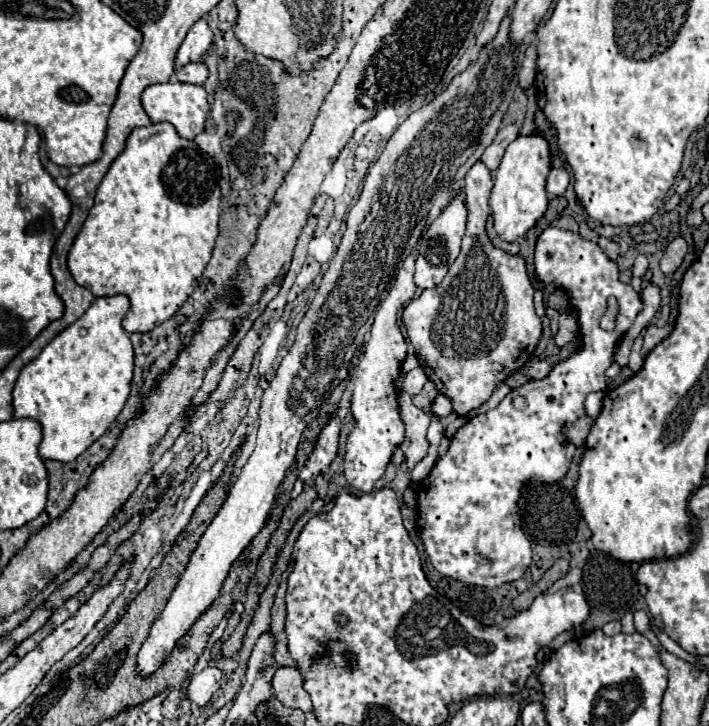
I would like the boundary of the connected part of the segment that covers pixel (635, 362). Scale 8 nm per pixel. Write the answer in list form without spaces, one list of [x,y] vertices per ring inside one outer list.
[[[638,337],[636,339],[636,343],[634,343],[634,349],[632,349],[632,355],[630,355],[630,369],[636,373],[638,369],[640,369],[640,365],[642,365],[642,357],[640,357],[640,347],[642,347],[642,337]]]

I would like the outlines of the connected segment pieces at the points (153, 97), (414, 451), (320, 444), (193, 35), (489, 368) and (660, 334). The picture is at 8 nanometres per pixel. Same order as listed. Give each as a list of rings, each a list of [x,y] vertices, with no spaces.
[[[180,81],[150,85],[142,93],[142,107],[148,113],[148,117],[152,119],[152,123],[168,121],[174,125],[178,135],[184,139],[194,139],[198,133],[204,131],[208,101],[206,101],[206,91],[200,85],[190,85],[190,83],[180,83]]]
[[[406,391],[400,393],[400,415],[404,415],[404,423],[406,423],[406,439],[402,441],[400,449],[404,451],[408,471],[412,471],[422,461],[426,449],[430,447],[426,439],[430,417],[412,403],[412,395]]]
[[[332,417],[330,423],[322,429],[306,465],[298,473],[298,479],[302,483],[306,485],[312,483],[318,475],[322,475],[328,469],[328,465],[332,465],[332,461],[338,455],[338,435],[340,435],[340,419]]]
[[[200,19],[200,21],[196,21],[190,27],[184,43],[180,45],[180,51],[176,55],[176,69],[184,67],[184,65],[188,65],[192,61],[200,61],[202,55],[204,55],[204,51],[210,45],[212,45],[212,31],[206,25],[206,21]]]
[[[478,161],[466,173],[464,183],[468,221],[462,251],[450,265],[444,281],[434,289],[422,291],[402,313],[402,323],[416,349],[420,367],[436,389],[452,401],[458,415],[468,415],[480,407],[510,373],[520,371],[532,357],[542,335],[524,259],[496,249],[486,235],[488,197],[492,191],[490,171]]]
[[[668,324],[665,327],[648,327],[644,331],[644,347],[642,347],[642,357],[646,357],[662,339],[666,339],[672,333],[674,325]]]

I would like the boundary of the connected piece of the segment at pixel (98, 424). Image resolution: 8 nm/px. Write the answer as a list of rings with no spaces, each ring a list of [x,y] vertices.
[[[126,295],[114,297],[96,297],[88,311],[68,325],[62,333],[58,333],[42,353],[32,359],[18,375],[18,381],[12,391],[14,419],[28,417],[40,423],[42,427],[42,443],[38,447],[38,455],[42,459],[54,461],[74,461],[80,453],[84,453],[98,437],[104,435],[108,425],[122,411],[128,395],[130,381],[134,371],[134,351],[128,339],[128,333],[122,329],[122,317],[126,315],[130,303]]]

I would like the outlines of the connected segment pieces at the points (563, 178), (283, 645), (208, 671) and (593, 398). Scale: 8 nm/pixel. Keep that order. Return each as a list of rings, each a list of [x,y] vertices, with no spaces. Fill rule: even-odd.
[[[560,167],[560,169],[552,169],[548,173],[548,179],[546,179],[546,193],[548,193],[548,199],[556,199],[560,195],[564,195],[566,187],[570,183],[570,173]]]
[[[277,641],[273,656],[281,667],[297,667],[297,663],[292,659],[287,643],[284,641]]]
[[[206,667],[198,675],[192,675],[186,689],[188,701],[198,707],[204,707],[210,701],[210,697],[218,691],[220,679],[222,679],[222,671],[218,671],[216,667]]]
[[[598,391],[598,393],[590,393],[590,395],[586,397],[584,409],[586,409],[586,415],[588,415],[588,417],[596,419],[596,417],[600,415],[600,411],[602,411],[602,397],[604,397],[602,391]]]

